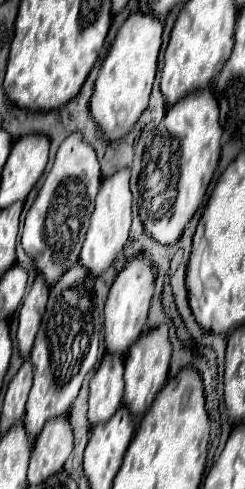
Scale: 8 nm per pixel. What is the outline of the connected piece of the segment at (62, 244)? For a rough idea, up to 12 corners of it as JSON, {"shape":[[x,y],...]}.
{"shape":[[65,138],[21,246],[47,284],[79,262],[101,184],[95,150]]}

